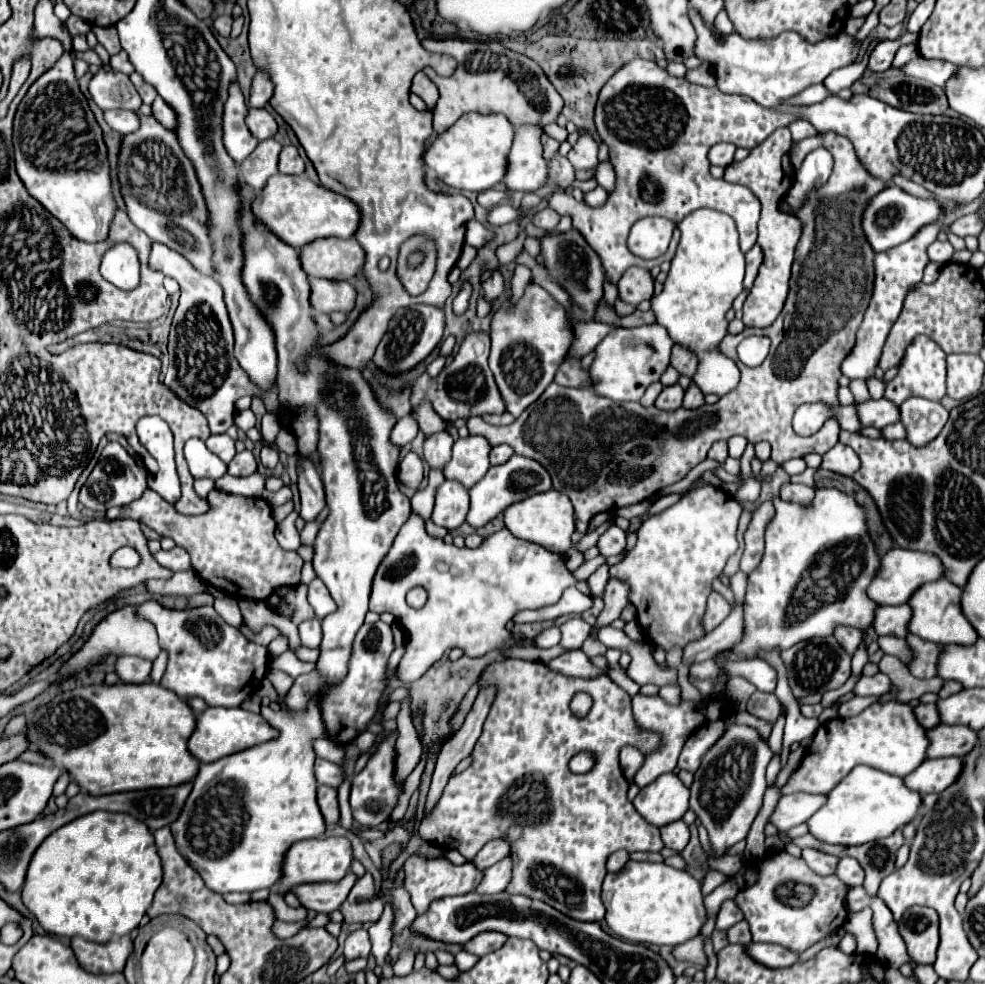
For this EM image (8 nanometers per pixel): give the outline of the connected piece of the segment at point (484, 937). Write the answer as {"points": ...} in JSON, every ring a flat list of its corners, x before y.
{"points":[[482,932,482,934,474,936,474,940,468,942,464,950,472,952,476,956,486,956,486,954,502,948,506,944,506,940,508,940,508,936,504,936,500,932]]}

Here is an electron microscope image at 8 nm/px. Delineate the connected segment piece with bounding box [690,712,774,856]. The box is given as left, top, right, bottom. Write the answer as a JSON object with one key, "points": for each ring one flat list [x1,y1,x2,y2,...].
{"points":[[736,712,724,718,724,732,718,738,718,742,702,756,700,768,694,774,694,782,690,786,690,808,696,812,700,822,706,826,712,848,716,850,716,856,722,856,728,846,744,840,750,832,750,826,756,818,756,814,762,808,762,796,766,792,766,766,770,764,774,752,770,750,768,742,754,730,752,726,744,726,736,722]]}

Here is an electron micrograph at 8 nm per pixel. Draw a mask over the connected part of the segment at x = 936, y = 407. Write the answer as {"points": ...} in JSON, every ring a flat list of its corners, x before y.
{"points":[[906,400,900,406,902,424,908,432,906,440,914,446,924,446,934,440,948,420,948,410,932,400]]}

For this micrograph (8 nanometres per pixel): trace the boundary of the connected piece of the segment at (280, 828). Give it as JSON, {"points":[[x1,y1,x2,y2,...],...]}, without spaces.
{"points":[[310,702,306,712,272,712,268,706,262,706,260,714,270,720,270,726,280,730,280,736,272,742,252,746,210,764,202,764,180,816,170,824,176,848,182,858,204,878,206,886,218,894,272,888,280,878,284,852,294,842,304,838,318,838,326,830,316,804,316,754,312,750,312,740,326,736,318,704]]}

